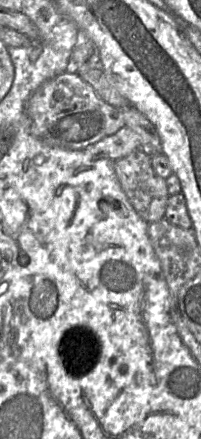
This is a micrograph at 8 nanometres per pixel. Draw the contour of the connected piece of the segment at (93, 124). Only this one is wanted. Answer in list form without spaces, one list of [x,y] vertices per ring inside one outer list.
[[[71,67],[65,73],[45,81],[37,88],[27,102],[26,113],[30,119],[30,133],[43,144],[60,149],[83,150],[125,126],[121,109],[101,99],[92,86],[77,74],[76,69],[71,69]]]

